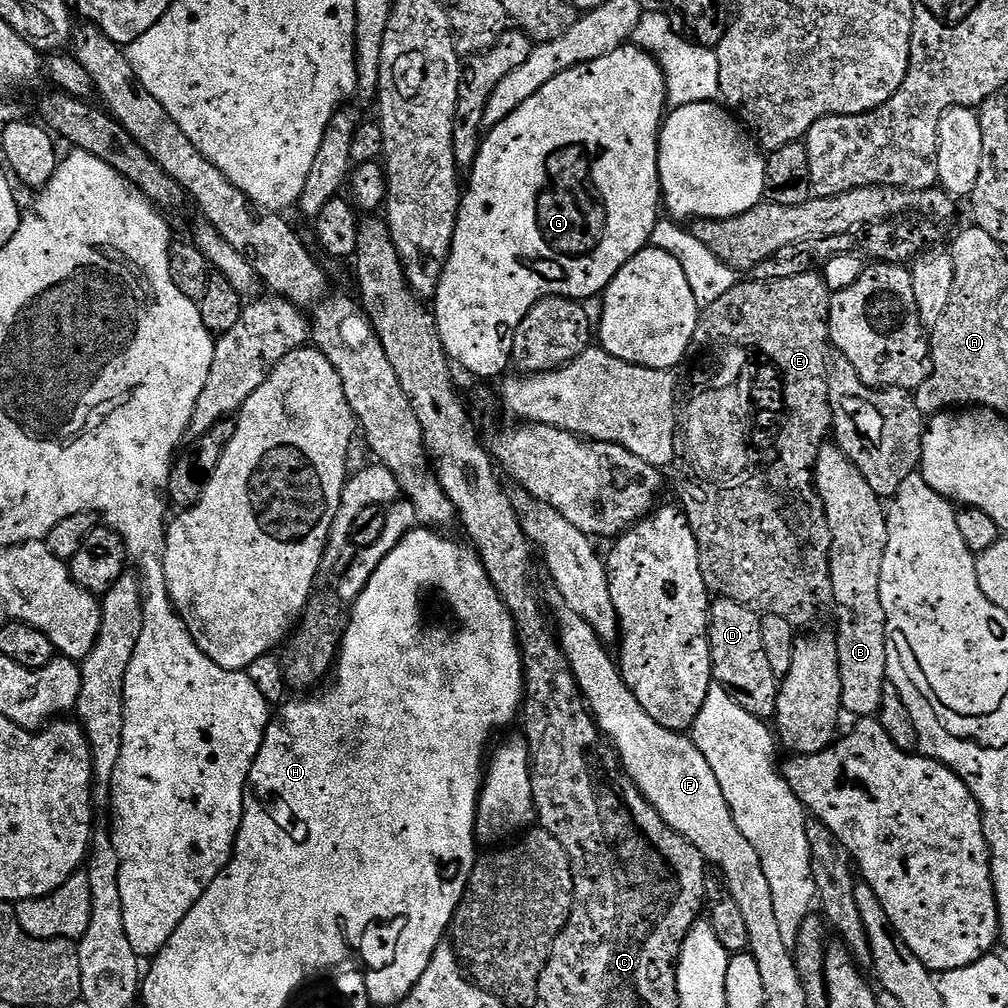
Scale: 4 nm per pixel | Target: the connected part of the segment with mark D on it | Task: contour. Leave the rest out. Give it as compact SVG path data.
M721 596L711 601L708 609L708 641L712 659L712 679L721 684L746 710L768 722L775 717L776 699L780 693L778 678L770 670L766 650L762 646L762 626L756 612L730 598Z

